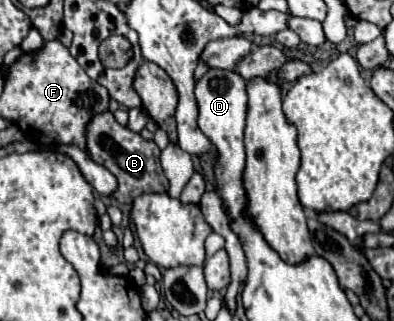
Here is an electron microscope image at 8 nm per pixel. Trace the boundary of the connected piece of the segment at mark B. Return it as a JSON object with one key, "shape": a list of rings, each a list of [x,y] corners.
{"shape":[[[111,111],[93,115],[91,121],[87,123],[85,135],[87,135],[87,153],[91,155],[91,159],[107,167],[117,177],[117,189],[113,197],[119,203],[131,205],[133,195],[137,197],[143,191],[165,193],[169,189],[167,177],[163,175],[163,169],[159,165],[159,147],[155,145],[155,141],[149,141],[147,145],[147,141],[139,133],[133,133],[131,129],[119,125]]]}

